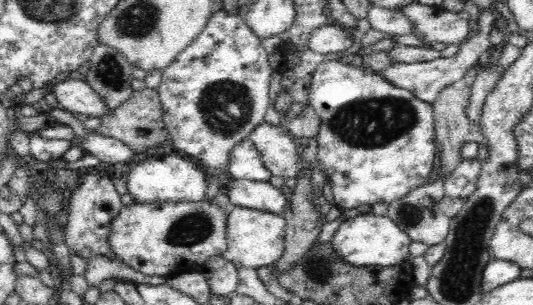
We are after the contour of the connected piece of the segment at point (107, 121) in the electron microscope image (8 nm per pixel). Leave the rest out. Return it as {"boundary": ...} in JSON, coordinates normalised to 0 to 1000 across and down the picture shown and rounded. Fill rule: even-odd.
{"boundary":[[[276,285],[268,298],[251,298],[238,334],[227,338],[221,354],[188,384],[189,403],[180,430],[189,443],[221,456],[246,485],[253,505],[265,502],[306,469],[317,443],[310,423],[310,400],[306,400],[302,344],[302,325],[293,292]]]}

